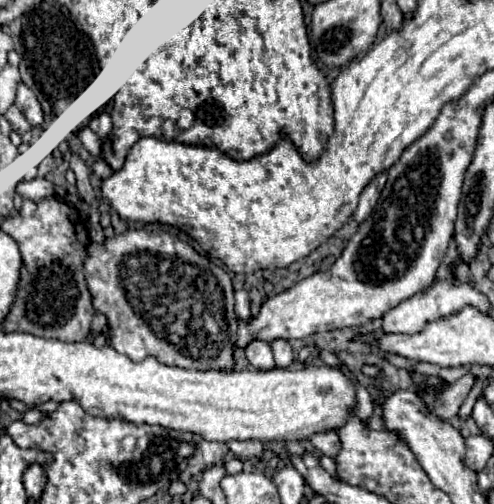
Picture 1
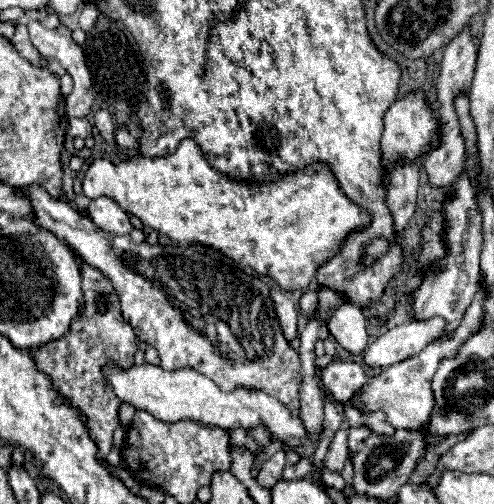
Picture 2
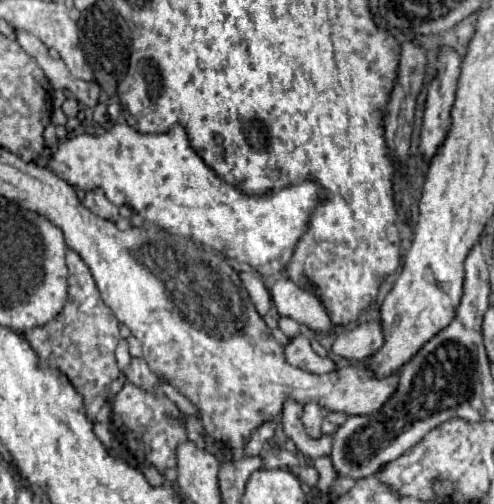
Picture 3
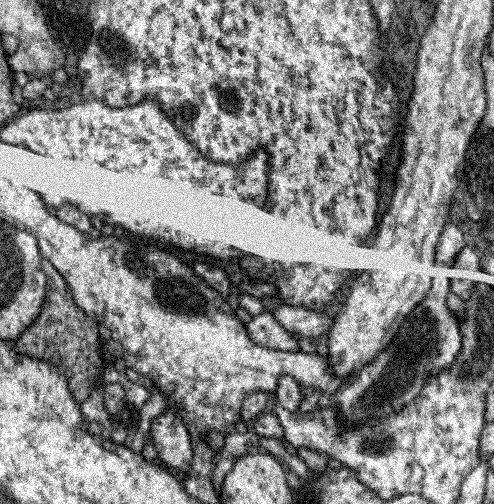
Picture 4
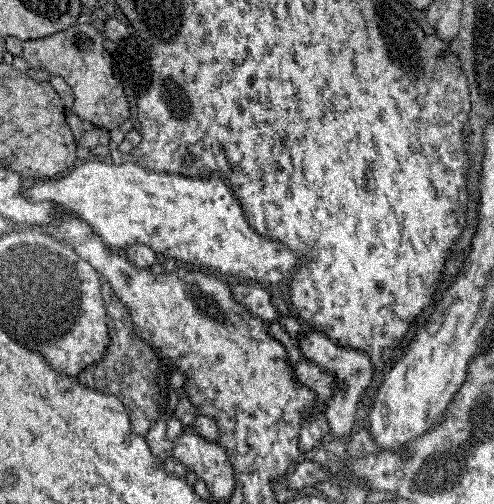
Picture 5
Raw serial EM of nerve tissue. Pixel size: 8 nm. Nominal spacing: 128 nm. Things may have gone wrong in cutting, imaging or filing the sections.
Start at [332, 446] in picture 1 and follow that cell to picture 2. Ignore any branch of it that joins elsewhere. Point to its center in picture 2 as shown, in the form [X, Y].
[356, 437]

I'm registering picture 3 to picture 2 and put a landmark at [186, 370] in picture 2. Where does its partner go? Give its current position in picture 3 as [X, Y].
[163, 355]

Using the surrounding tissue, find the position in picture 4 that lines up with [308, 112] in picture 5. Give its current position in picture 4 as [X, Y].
[251, 41]

